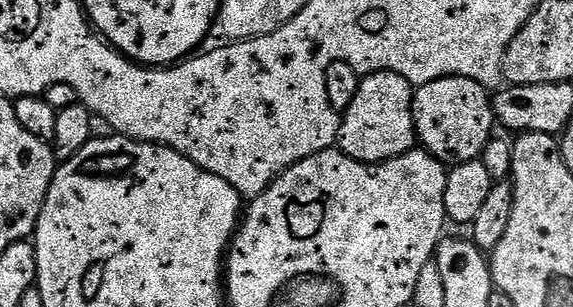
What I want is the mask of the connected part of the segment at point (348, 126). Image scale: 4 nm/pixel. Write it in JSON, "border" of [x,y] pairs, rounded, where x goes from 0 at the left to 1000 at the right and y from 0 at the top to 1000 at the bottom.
{"border":[[[651,231],[628,254],[616,342],[597,365],[592,394],[590,489],[625,531],[670,531],[726,476],[717,267],[684,231]]]}

